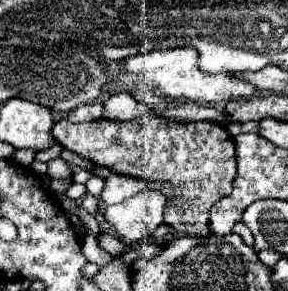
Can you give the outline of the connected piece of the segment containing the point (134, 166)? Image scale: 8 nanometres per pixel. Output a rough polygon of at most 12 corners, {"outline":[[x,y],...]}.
{"outline":[[144,114],[54,124],[66,150],[116,174],[172,182],[164,222],[210,234],[232,192],[222,124]]}

